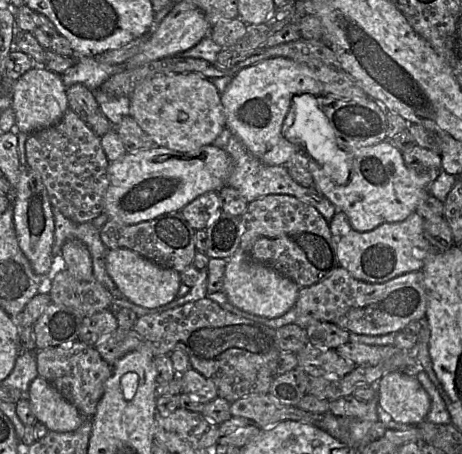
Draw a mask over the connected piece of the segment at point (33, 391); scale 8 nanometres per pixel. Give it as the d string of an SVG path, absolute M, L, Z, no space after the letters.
M39 375L31 382L26 396L37 422L43 423L49 431L72 432L85 419L74 405Z

